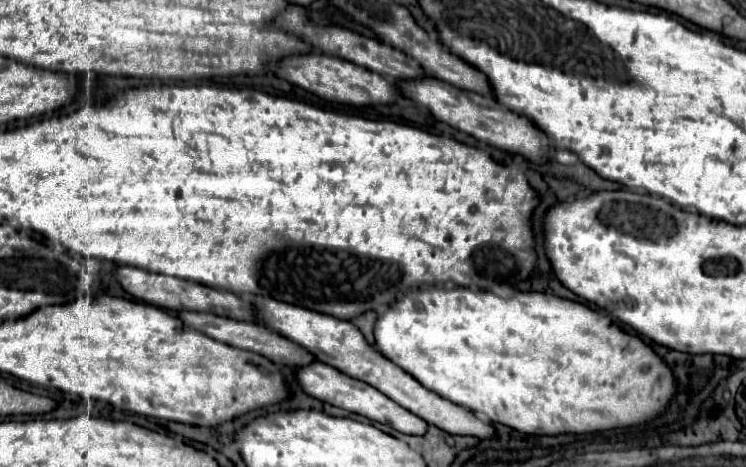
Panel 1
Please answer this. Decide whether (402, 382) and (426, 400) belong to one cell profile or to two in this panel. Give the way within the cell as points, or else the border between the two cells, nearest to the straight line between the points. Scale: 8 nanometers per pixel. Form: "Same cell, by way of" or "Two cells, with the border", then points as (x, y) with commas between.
Same cell, by way of (412, 394)

